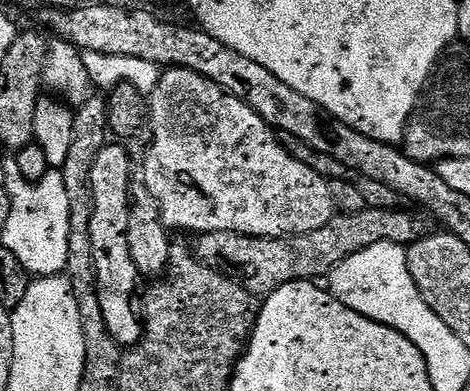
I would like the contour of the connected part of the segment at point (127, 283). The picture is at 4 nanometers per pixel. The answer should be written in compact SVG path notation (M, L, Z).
M106 143L99 155L95 155L95 163L89 176L89 194L93 197L89 234L99 307L103 307L103 323L107 323L107 331L111 331L111 335L121 347L132 347L141 339L141 329L137 324L137 317L134 317L132 304L139 296L139 274L135 259L131 259L131 247L127 247L131 200L129 172L133 167L134 162L130 160L128 151L121 144Z

